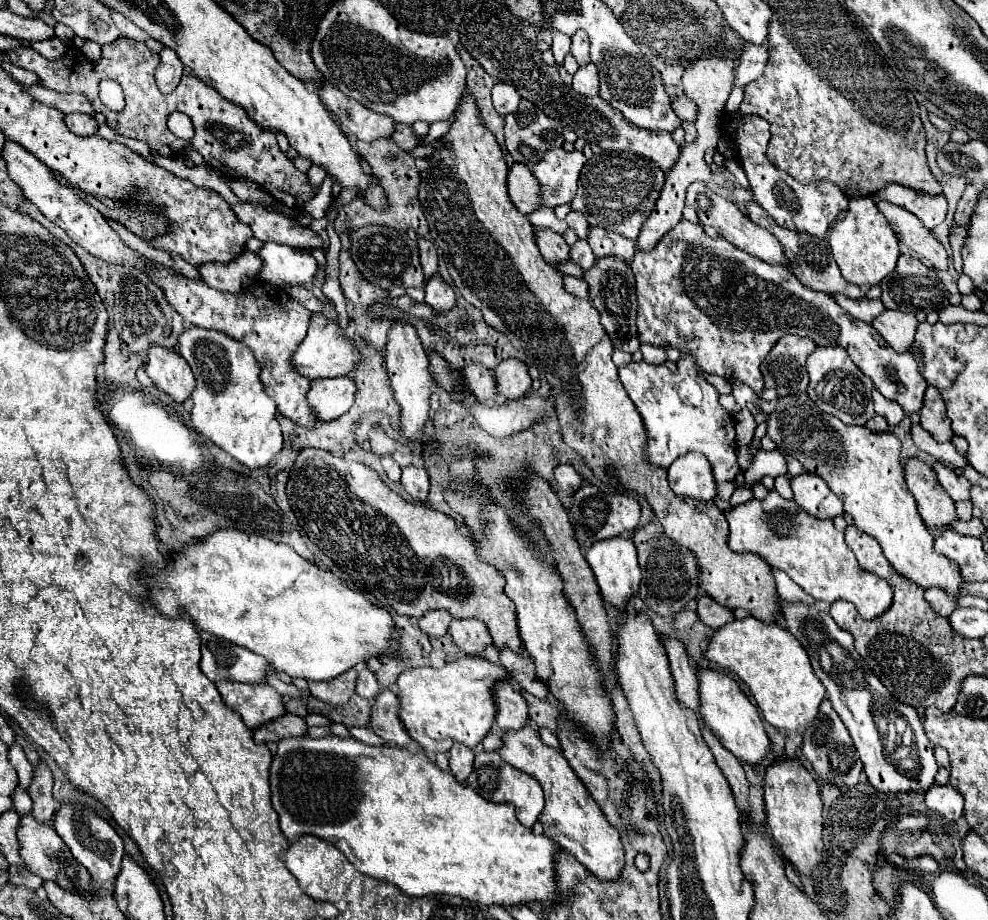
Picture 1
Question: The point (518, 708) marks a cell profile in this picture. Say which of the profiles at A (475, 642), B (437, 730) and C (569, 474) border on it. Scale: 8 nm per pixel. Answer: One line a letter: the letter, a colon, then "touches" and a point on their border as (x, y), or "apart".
A: apart
B: touches (495, 701)
C: apart

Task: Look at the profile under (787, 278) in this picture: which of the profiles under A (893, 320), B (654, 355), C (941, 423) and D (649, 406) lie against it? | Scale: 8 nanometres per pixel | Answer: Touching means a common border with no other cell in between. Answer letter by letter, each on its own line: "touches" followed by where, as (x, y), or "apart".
A: touches (885, 341)
B: touches (652, 345)
C: touches (923, 399)
D: touches (693, 358)

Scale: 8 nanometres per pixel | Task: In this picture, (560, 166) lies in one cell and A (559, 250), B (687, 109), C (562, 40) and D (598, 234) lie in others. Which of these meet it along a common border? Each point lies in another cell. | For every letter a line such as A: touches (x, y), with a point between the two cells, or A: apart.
A: apart
B: apart
C: apart
D: apart

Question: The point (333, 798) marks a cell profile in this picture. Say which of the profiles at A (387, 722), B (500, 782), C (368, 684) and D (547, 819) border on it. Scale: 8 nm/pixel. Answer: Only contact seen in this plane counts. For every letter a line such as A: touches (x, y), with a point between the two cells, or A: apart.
A: touches (395, 745)
B: touches (499, 802)
C: apart
D: touches (553, 840)

